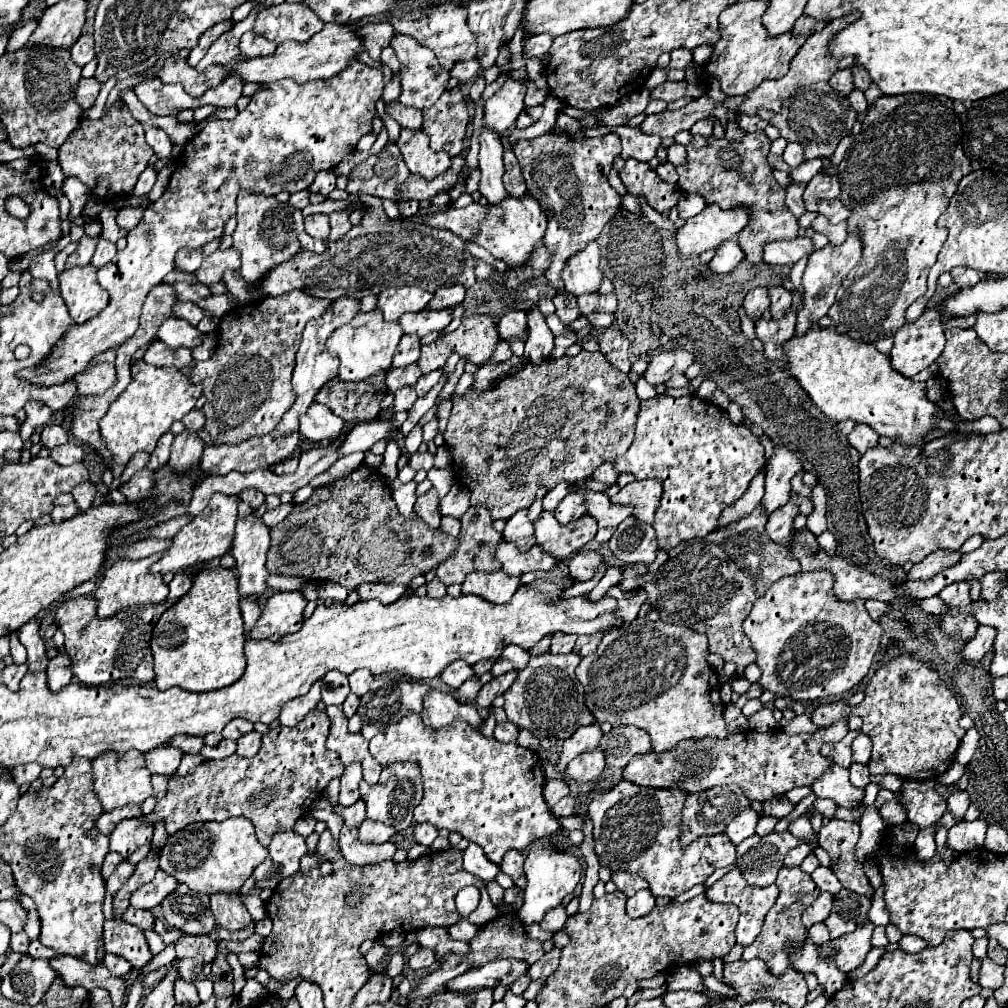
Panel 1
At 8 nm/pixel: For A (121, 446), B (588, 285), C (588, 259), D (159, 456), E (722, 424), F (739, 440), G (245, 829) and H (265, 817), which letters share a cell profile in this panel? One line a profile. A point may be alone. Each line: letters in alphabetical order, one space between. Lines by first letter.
A
B C
D
E F
G
H

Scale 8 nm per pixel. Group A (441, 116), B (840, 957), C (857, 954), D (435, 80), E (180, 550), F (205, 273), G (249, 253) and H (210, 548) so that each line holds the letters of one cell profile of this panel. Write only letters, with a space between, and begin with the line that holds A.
A
B C
D
E H
F
G

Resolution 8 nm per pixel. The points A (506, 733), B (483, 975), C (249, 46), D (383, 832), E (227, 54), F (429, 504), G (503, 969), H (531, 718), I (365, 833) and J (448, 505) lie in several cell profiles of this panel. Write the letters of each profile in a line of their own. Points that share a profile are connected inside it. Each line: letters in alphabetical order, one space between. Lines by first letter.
A
B G
C
D I
E
F
H
J

